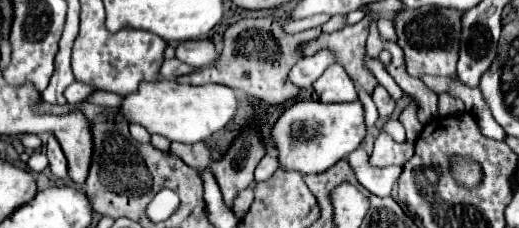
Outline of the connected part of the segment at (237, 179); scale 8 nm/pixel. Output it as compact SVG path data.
M245 126L241 134L231 142L227 152L219 160L213 160L211 170L219 182L227 206L231 206L239 190L253 182L253 170L263 156L265 144L259 138L259 130Z

